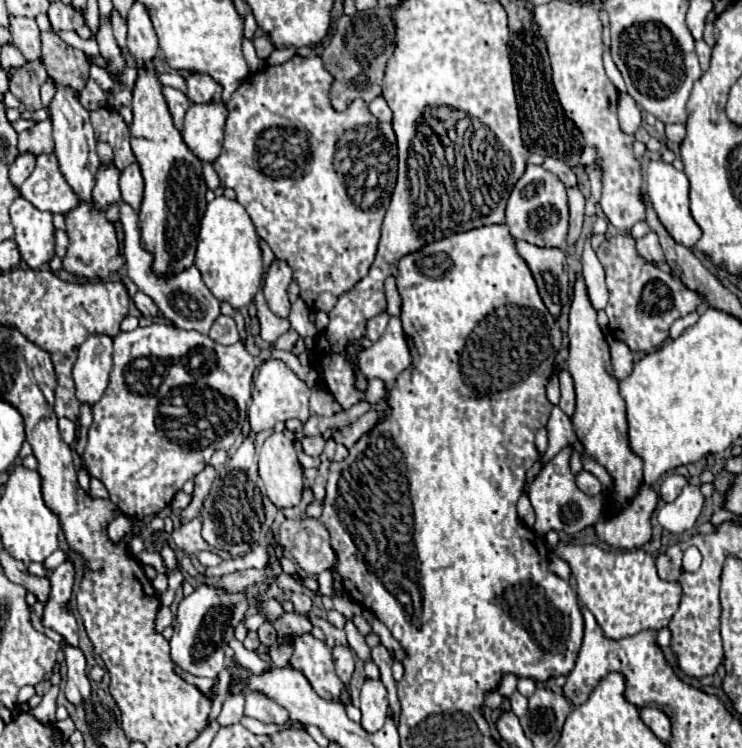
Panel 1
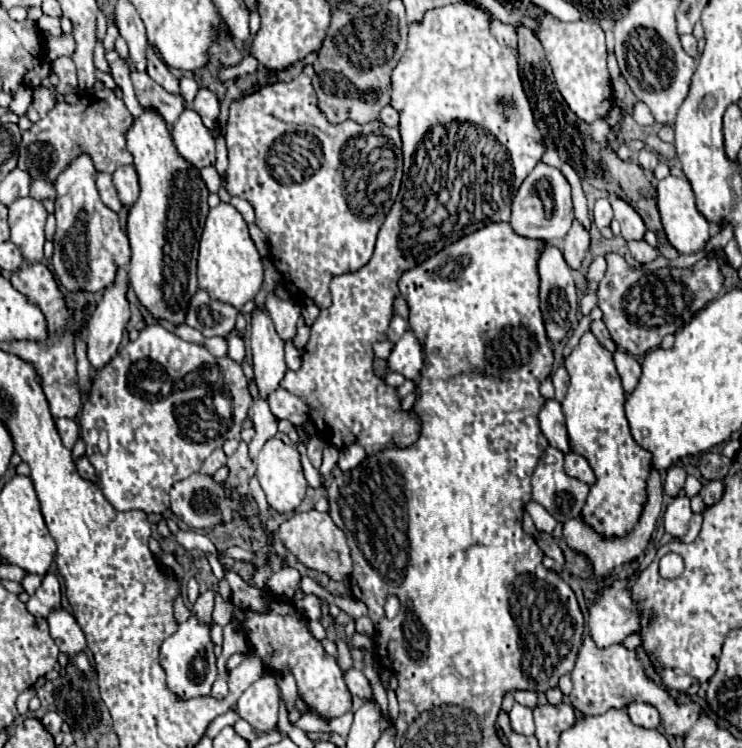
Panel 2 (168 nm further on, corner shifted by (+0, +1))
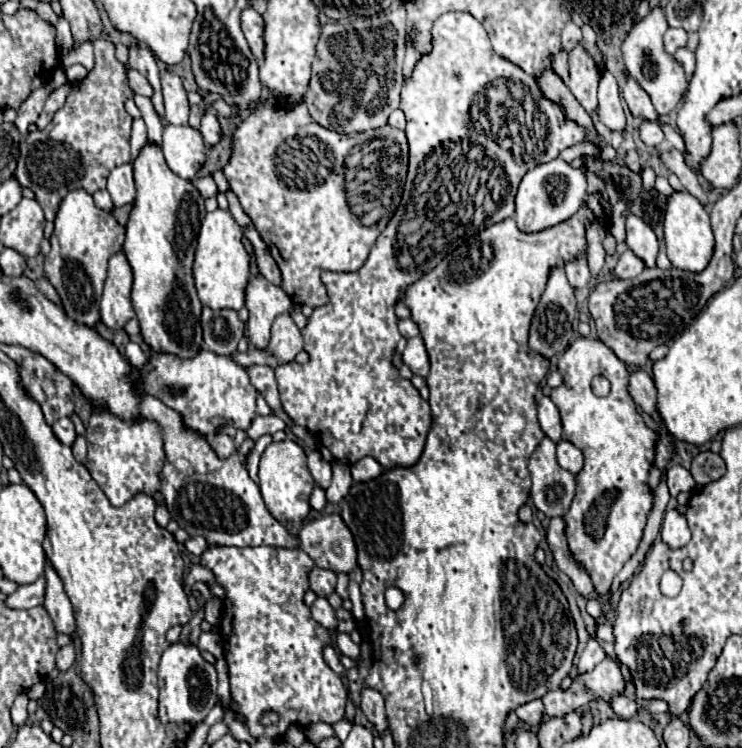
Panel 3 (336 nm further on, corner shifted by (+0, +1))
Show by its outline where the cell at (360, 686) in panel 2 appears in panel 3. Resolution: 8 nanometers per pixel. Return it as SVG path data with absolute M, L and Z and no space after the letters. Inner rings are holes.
M363 688L361 690L361 704L359 706L361 706L363 714L369 718L369 722L375 726L375 730L383 732L385 726L387 726L383 696L377 690L373 690L373 688Z

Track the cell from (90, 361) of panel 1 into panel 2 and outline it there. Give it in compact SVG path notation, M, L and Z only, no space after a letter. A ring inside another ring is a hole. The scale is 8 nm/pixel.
M119 268L117 270L117 276L113 280L111 286L105 288L103 292L103 298L101 302L97 304L89 324L87 324L87 330L85 330L85 342L87 342L87 356L89 356L89 362L91 362L91 368L93 370L99 370L103 368L119 350L119 344L123 340L123 332L127 328L127 322L131 318L131 312L129 312L129 300L127 300L127 288L129 288L129 282L127 282L127 272L125 268Z

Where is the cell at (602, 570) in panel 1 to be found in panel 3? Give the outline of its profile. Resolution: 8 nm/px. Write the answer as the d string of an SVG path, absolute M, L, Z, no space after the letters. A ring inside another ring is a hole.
M589 638L581 658L579 658L579 664L577 664L577 672L585 672L585 670L591 670L595 664L599 664L601 660L605 658L605 650L601 648L601 644L597 642L597 638Z

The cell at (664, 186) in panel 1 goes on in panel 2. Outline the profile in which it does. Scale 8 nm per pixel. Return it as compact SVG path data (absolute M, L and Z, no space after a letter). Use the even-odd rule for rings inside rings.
M667 176L659 180L657 184L657 204L663 220L663 228L667 234L667 240L679 254L695 254L705 248L707 240L711 238L711 224L707 218L697 210L695 206L695 196L691 190L691 184L687 178L675 178Z

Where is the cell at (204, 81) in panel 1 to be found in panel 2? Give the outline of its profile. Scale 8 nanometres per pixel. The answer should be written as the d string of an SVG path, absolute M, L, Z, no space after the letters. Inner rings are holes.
M201 88L197 92L197 98L193 100L193 110L201 116L205 128L213 132L213 128L217 124L217 118L219 118L219 102L217 102L217 96L213 92L209 92L207 88Z

